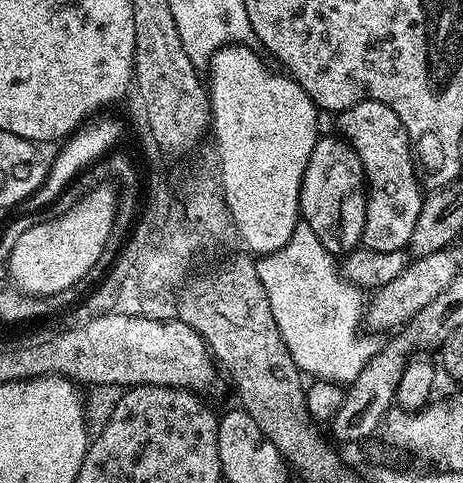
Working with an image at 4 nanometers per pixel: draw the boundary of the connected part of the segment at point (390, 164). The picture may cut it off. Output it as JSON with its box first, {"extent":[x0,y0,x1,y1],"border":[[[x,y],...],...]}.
{"extent":[336,100,424,251],"border":[[[375,100],[353,104],[351,108],[337,113],[336,120],[341,139],[356,150],[362,169],[366,172],[368,195],[362,244],[374,251],[405,249],[412,238],[416,218],[420,218],[424,199],[424,192],[418,189],[420,176],[416,171],[416,157],[409,134],[395,112]]]}

